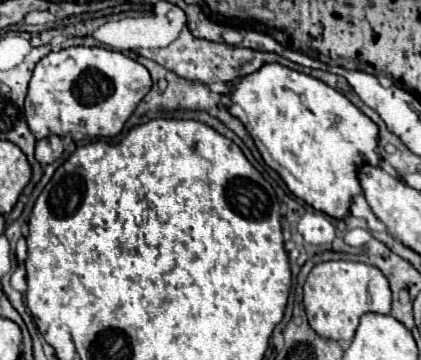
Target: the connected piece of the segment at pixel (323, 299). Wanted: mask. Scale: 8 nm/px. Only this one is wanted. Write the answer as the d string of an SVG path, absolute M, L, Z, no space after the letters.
M327 261L319 263L311 269L305 285L303 285L303 305L307 313L307 321L323 339L333 341L351 341L355 329L359 325L361 315L391 313L391 289L385 275L367 263L355 261Z

